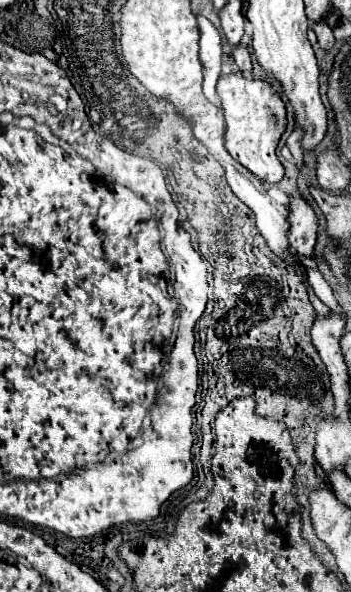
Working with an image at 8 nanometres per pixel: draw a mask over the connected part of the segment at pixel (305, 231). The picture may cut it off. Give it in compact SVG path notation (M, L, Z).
M291 197L289 201L289 243L299 255L313 259L313 247L317 241L317 215L305 199Z

